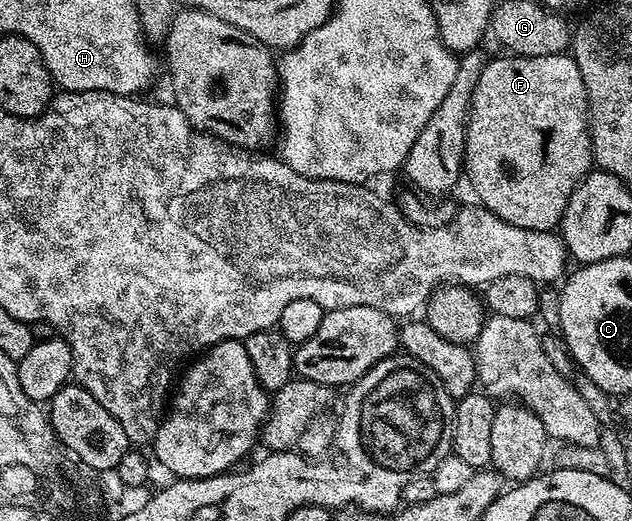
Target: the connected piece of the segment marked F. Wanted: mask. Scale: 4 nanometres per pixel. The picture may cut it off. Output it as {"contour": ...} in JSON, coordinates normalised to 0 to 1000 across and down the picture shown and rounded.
{"contour":[[[891,102],[888,106],[869,106],[867,109],[829,109],[828,106],[807,106],[801,113],[780,113],[771,119],[769,131],[759,140],[759,155],[753,155],[753,179],[747,179],[747,202],[744,203],[744,223],[737,234],[737,301],[734,307],[734,336],[741,345],[744,342],[744,359],[756,372],[755,388],[772,399],[778,409],[785,409],[785,417],[791,417],[797,424],[804,424],[804,432],[816,432],[823,440],[848,440],[850,443],[877,443],[889,426],[889,411],[899,393],[899,378],[905,378],[905,370],[911,363],[911,355],[918,355],[918,347],[926,336],[932,336],[940,313],[940,288],[934,284],[934,223],[930,219],[930,200],[927,194],[927,165],[924,163],[924,148],[918,148],[918,132],[911,125],[907,104]]]}

